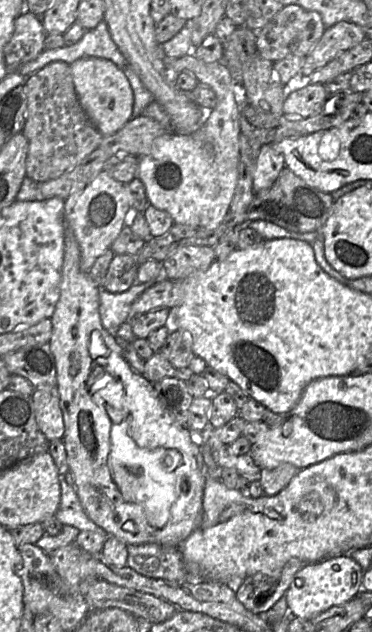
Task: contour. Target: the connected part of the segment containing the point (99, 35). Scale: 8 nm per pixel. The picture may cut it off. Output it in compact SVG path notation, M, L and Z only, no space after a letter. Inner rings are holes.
M105 20L94 29L87 30L80 41L74 45L53 50L44 49L37 58L20 66L17 72L29 77L51 62L63 61L71 65L78 59L87 57L107 59L120 68L127 65L125 57L111 38Z

